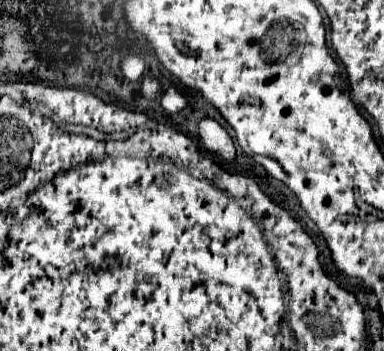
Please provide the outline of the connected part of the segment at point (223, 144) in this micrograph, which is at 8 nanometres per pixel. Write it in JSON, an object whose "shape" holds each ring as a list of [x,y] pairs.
{"shape":[[[203,119],[199,123],[199,137],[201,137],[205,149],[209,149],[211,153],[217,153],[227,161],[235,159],[233,139],[215,119]]]}

